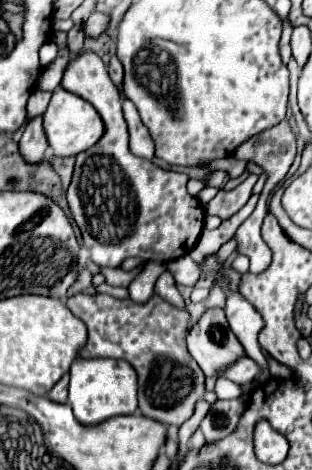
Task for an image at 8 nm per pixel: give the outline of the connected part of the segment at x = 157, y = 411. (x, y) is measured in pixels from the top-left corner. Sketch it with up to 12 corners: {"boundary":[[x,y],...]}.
{"boundary":[[76,293],[78,357],[128,361],[138,411],[180,427],[204,395],[188,313]]}

